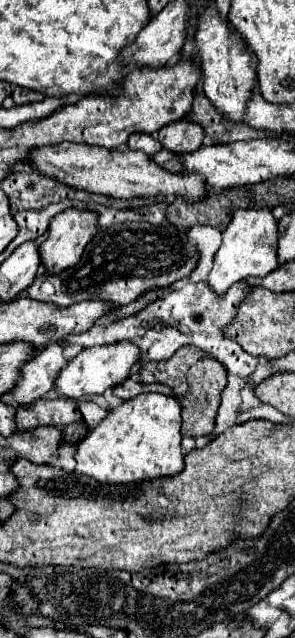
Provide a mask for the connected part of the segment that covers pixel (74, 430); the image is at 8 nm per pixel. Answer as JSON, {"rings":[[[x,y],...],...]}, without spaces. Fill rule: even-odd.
{"rings":[[[72,423],[72,425],[64,427],[62,431],[64,431],[64,441],[66,441],[66,443],[76,443],[78,439],[84,437],[86,427],[84,427],[84,423]]]}

